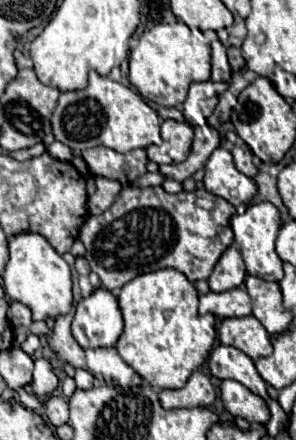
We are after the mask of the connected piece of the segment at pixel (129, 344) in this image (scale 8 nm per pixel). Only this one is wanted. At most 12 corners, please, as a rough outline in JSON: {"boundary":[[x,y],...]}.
{"boundary":[[180,270],[118,296],[122,360],[182,388],[213,349],[216,318]]}

